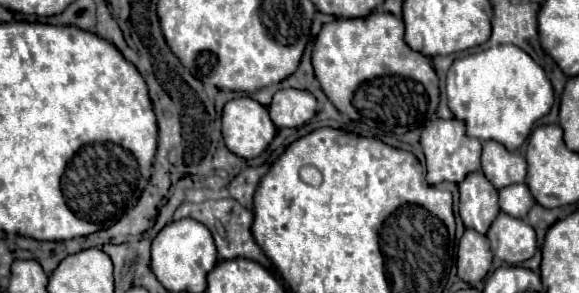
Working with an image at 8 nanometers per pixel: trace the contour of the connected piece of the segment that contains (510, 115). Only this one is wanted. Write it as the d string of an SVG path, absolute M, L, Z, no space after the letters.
M500 44L454 60L446 78L446 94L452 114L466 122L468 136L496 140L508 150L520 148L534 122L554 104L554 90L544 70L514 44Z

